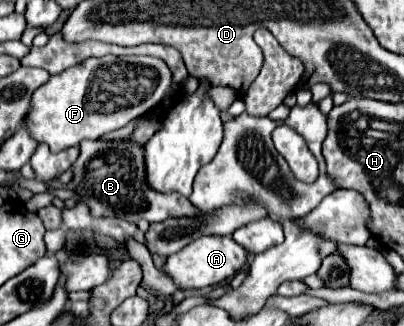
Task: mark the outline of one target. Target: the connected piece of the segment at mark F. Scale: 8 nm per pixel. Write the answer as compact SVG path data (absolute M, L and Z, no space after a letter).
M101 56L101 58L87 58L81 64L75 64L61 74L49 78L47 84L39 86L31 98L31 112L25 122L29 130L33 130L33 138L39 142L49 144L53 152L79 146L81 140L97 140L113 130L123 128L133 118L139 118L159 106L163 98L167 98L173 90L173 74L165 62L155 56Z

